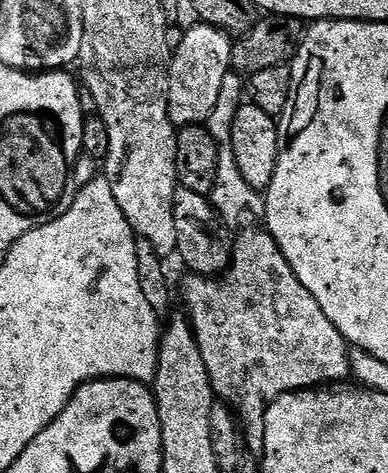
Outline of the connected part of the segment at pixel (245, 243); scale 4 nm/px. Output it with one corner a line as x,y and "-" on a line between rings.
266,228
245,230
236,239
235,245
233,241
230,255
231,263
227,266
226,273
218,277
188,276
188,281
183,285
183,301
187,304
188,314
186,313
186,316
189,318
191,329
195,333
197,347
201,347
201,359
205,361
205,371
209,375
209,383
213,387
215,396
235,414
239,422
242,440
245,442
246,452
251,455
259,455
262,454
265,447
265,415
268,405
272,401
276,401
283,393
297,393
301,389
314,389
326,387
332,383
346,382
351,371
351,349
347,340
341,335
341,331
337,331
337,327
333,327
333,323
329,323
329,319
325,315
325,311
321,311
317,299
313,299
313,295
309,295
309,291
305,291
305,287
299,282
297,275
293,275
293,267
289,267
285,255
281,255
281,247
277,247
277,243

